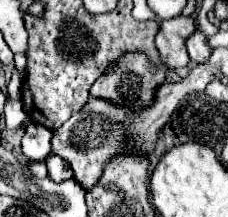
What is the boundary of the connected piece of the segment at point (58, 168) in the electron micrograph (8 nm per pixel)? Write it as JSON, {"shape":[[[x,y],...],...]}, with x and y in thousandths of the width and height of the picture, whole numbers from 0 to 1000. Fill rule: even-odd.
{"shape":[[[219,714],[202,733],[202,760],[211,760],[211,816],[246,843],[272,843],[289,825],[316,816],[316,779],[298,779],[298,751],[272,733],[272,724],[246,724],[246,714]]]}

